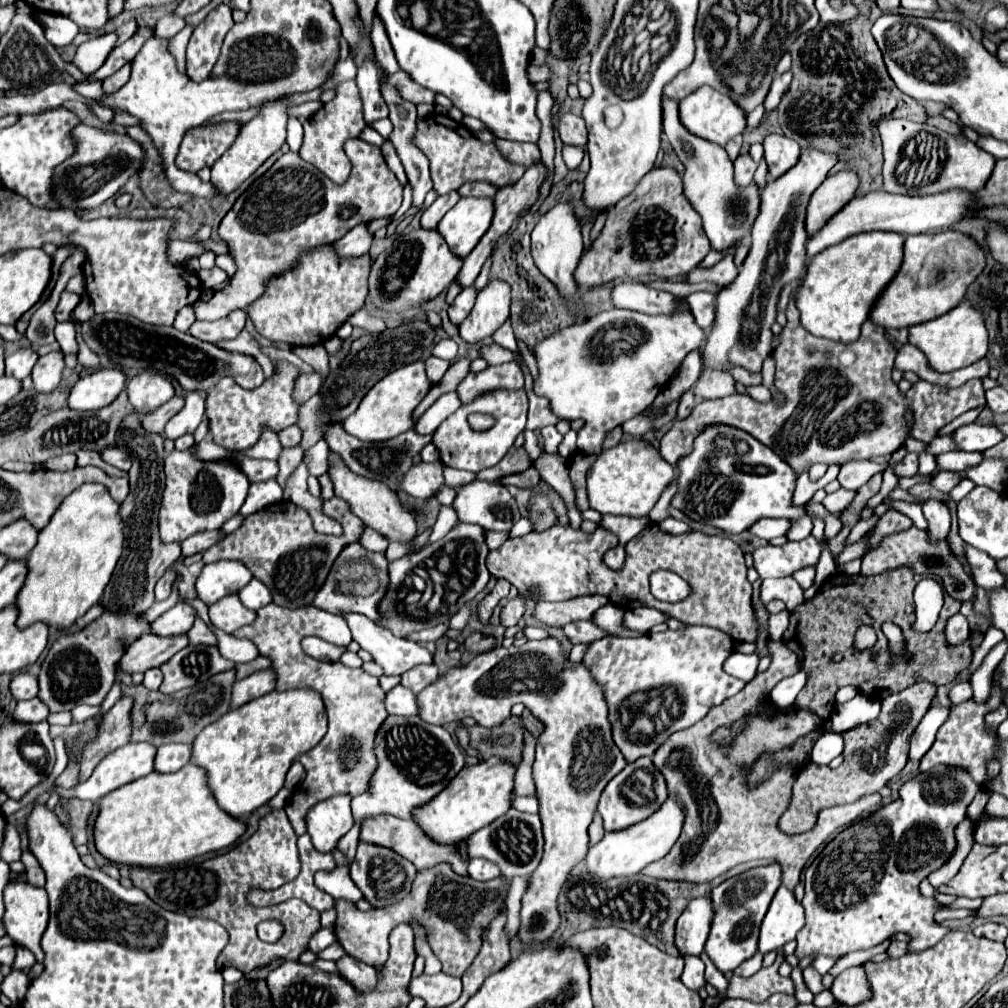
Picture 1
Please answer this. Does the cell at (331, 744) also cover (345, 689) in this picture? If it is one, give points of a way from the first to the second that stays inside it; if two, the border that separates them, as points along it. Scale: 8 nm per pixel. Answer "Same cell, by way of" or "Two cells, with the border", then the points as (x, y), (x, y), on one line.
Same cell, by way of (339, 718)

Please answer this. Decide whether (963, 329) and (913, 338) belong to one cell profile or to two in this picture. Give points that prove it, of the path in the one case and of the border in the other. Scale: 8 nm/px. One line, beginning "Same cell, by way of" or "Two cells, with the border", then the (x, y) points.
Same cell, by way of (938, 332)

